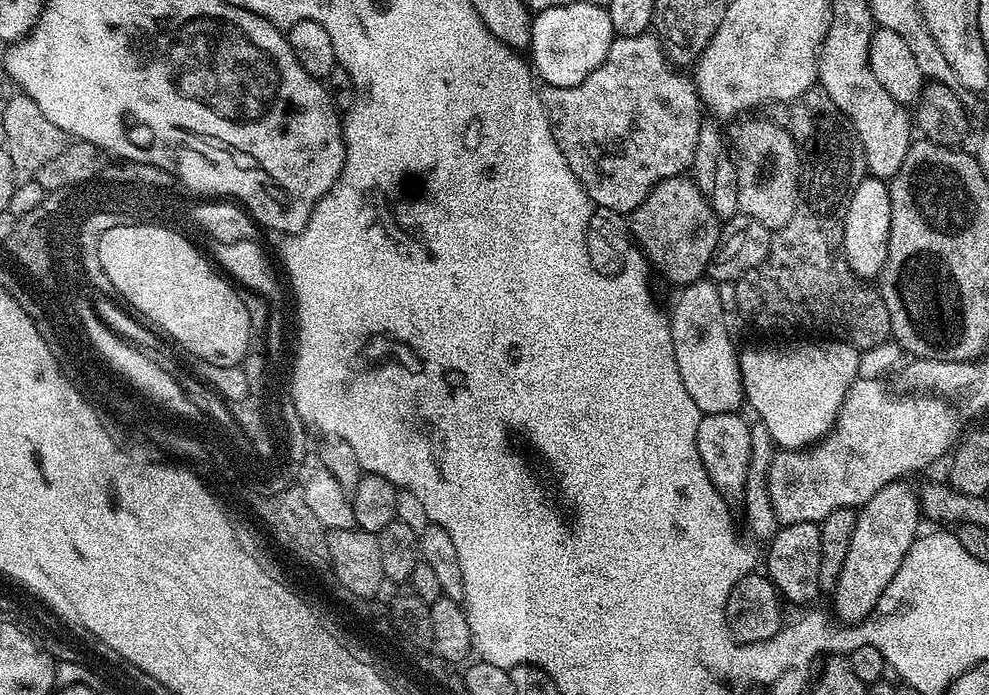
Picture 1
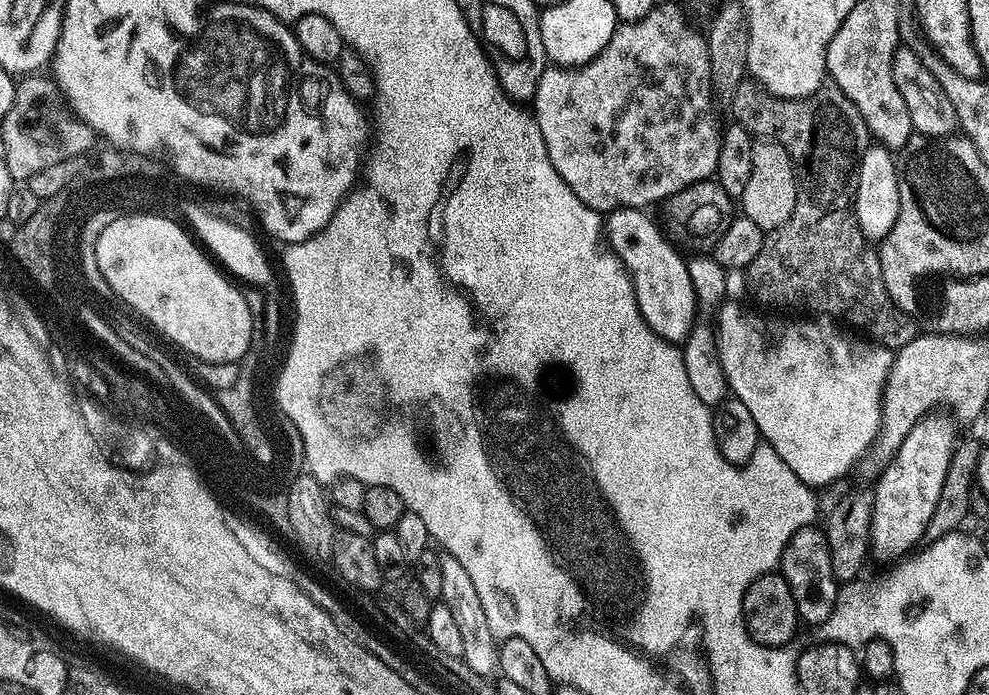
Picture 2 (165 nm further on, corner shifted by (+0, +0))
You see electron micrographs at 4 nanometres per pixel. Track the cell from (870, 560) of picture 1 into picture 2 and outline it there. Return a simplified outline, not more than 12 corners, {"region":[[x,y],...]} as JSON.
{"region":[[951,415],[912,427],[874,487],[871,551],[924,540],[958,447]]}

